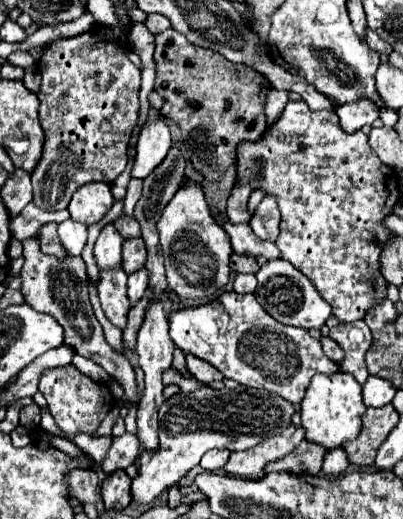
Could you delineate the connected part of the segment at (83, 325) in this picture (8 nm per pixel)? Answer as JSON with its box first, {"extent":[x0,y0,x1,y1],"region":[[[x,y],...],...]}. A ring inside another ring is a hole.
{"extent":[21,237,139,403],"region":[[[37,237],[23,241],[23,257],[25,257],[25,265],[21,269],[21,279],[23,279],[21,293],[25,297],[25,303],[29,303],[35,311],[55,317],[59,321],[59,325],[65,329],[63,345],[73,347],[73,351],[77,351],[79,355],[101,365],[113,379],[117,379],[121,383],[127,399],[131,403],[137,403],[139,393],[137,393],[137,385],[135,385],[135,371],[129,365],[129,361],[105,341],[103,329],[101,329],[97,317],[93,315],[93,309],[89,303],[89,293],[87,293],[87,271],[85,271],[83,259],[71,257],[71,255],[65,261],[53,259],[51,255],[45,255],[39,251]]]}

